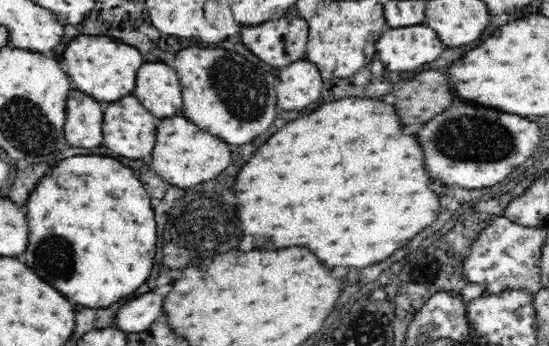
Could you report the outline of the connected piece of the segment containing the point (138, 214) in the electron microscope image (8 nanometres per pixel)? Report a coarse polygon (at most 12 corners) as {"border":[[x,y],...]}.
{"border":[[63,159],[19,261],[79,306],[147,281],[157,245],[123,163]]}

